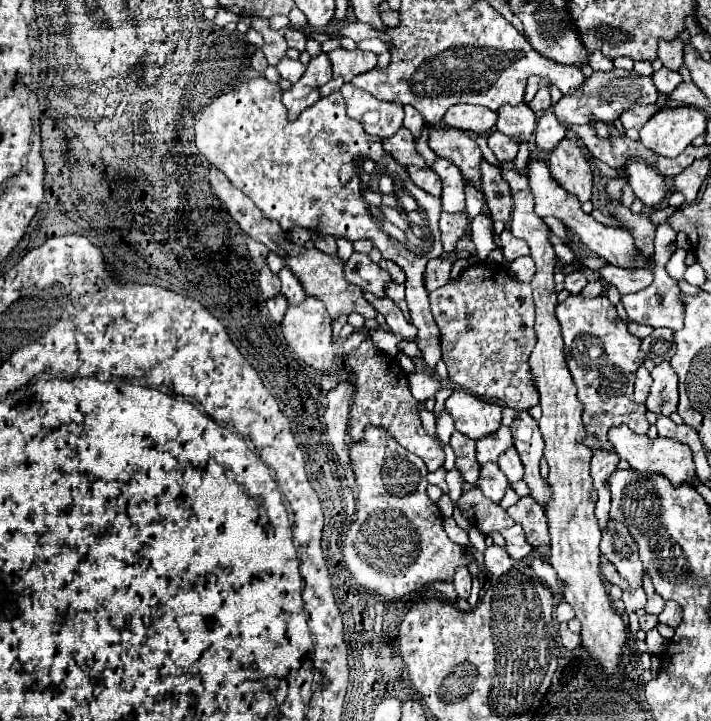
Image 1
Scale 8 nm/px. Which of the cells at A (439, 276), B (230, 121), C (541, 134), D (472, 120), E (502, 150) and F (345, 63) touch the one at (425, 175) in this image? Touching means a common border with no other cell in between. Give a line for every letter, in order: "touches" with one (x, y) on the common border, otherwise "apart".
A: apart
B: touches (418, 186)
C: apart
D: apart
E: apart
F: apart

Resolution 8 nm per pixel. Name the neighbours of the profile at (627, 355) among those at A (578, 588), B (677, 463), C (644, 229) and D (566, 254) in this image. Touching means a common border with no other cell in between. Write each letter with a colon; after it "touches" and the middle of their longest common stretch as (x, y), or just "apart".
A: touches (571, 377)
B: touches (620, 424)
C: apart
D: apart

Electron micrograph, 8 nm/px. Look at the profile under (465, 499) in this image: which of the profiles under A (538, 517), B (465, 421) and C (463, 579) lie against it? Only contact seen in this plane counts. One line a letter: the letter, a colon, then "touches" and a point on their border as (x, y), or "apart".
A: touches (510, 517)
B: apart
C: apart

